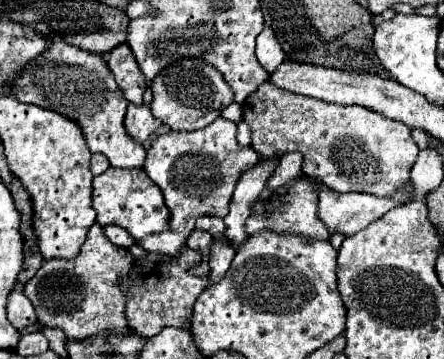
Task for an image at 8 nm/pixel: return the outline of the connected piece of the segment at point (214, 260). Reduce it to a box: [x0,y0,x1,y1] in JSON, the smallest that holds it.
[209,237,235,285]

